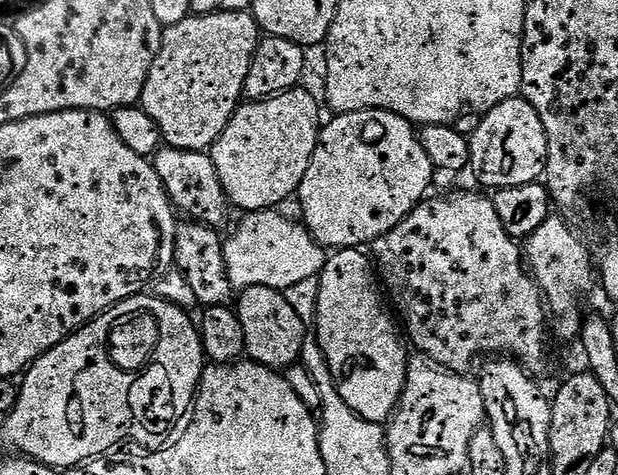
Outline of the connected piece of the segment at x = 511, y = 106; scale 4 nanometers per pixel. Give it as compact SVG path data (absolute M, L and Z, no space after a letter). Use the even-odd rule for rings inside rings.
M519 95L509 97L504 103L481 114L481 121L470 142L469 172L478 176L478 181L490 191L510 189L538 181L546 171L548 139L540 115Z

